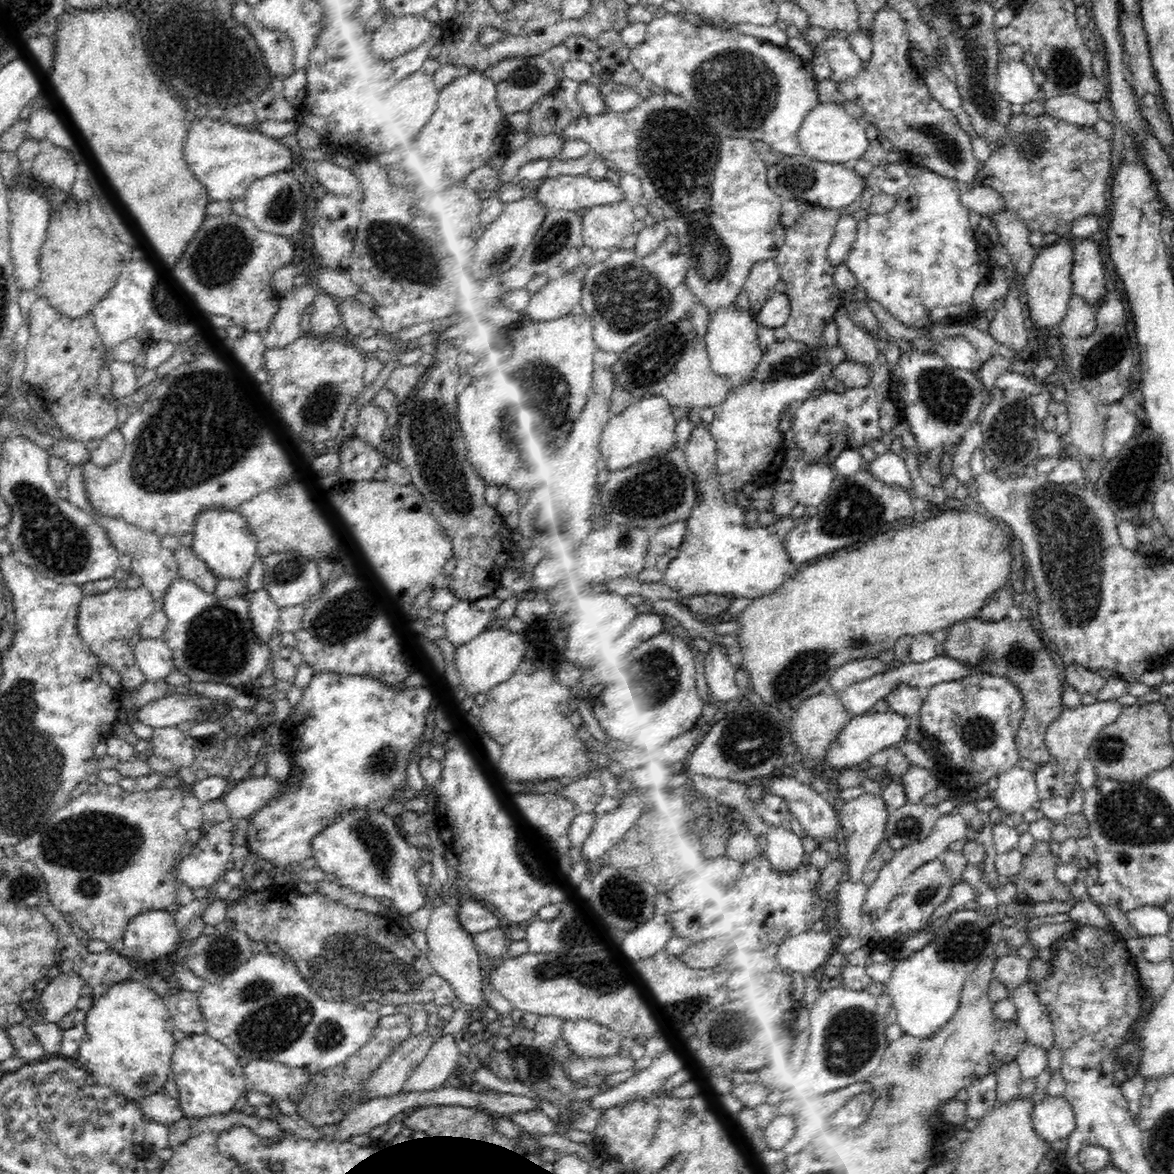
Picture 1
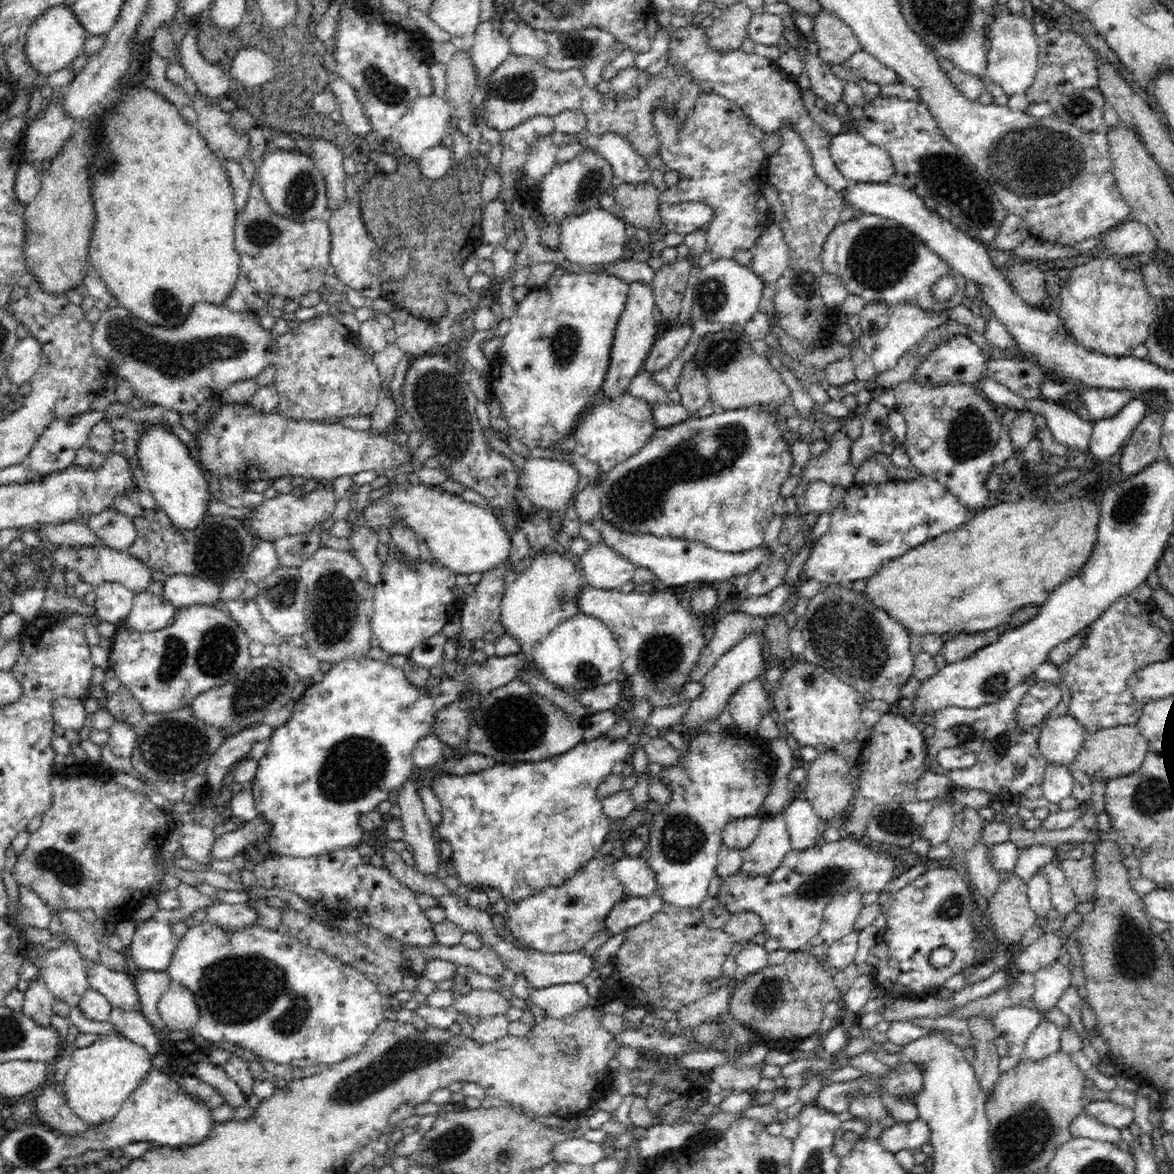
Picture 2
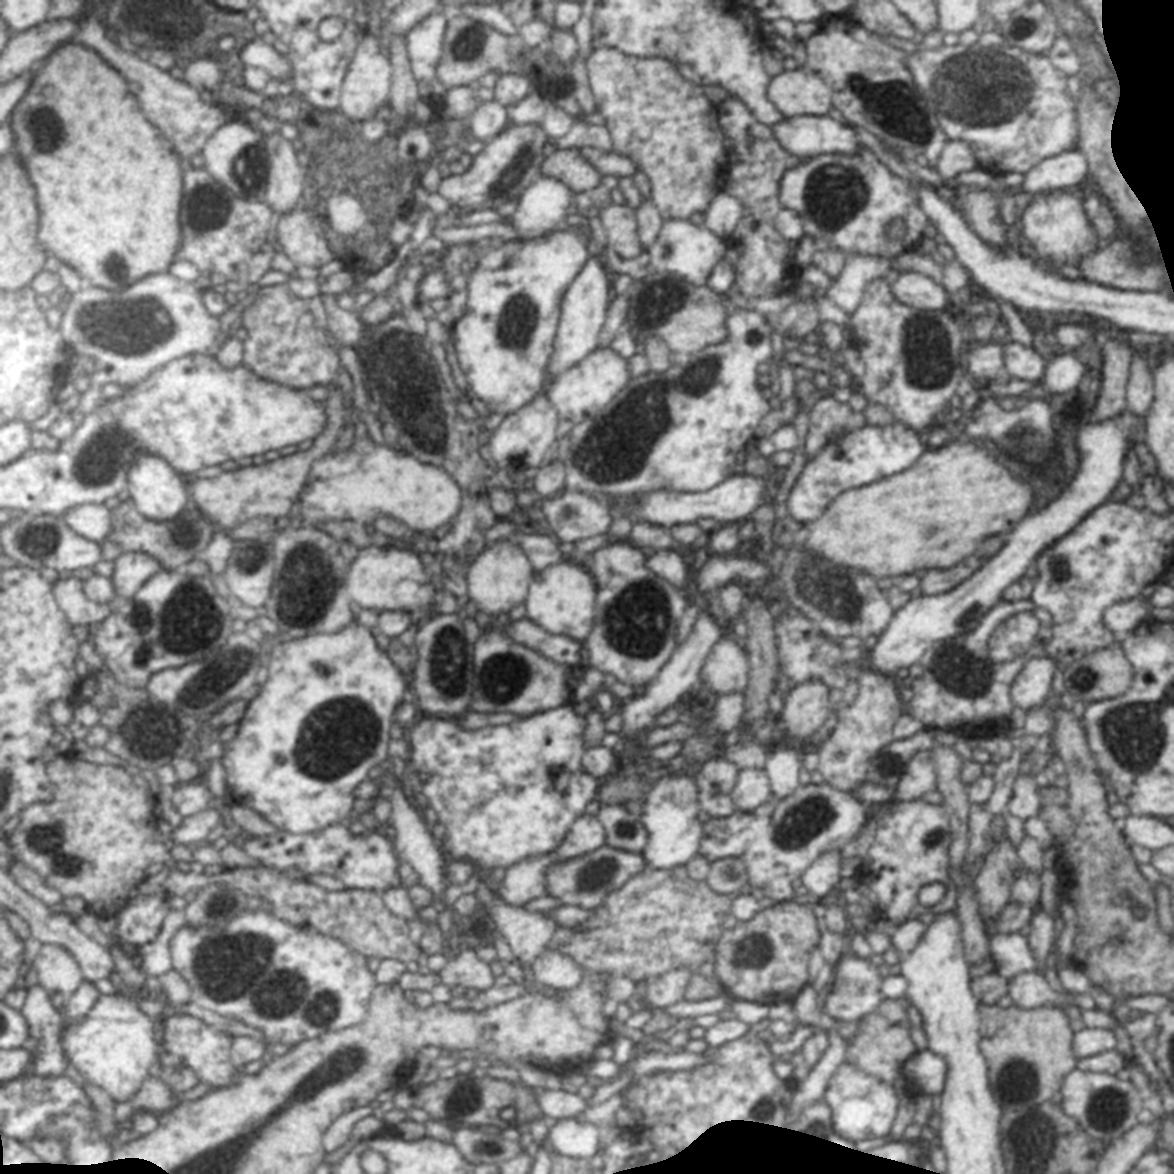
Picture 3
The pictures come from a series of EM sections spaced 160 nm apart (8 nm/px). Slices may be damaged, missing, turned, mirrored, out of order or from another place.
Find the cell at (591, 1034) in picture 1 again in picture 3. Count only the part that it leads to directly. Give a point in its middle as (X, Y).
(562, 973)

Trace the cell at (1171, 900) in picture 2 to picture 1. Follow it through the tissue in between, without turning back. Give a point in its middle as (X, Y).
(1151, 920)

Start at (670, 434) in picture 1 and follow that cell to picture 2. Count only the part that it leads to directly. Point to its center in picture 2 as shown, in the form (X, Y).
(611, 434)

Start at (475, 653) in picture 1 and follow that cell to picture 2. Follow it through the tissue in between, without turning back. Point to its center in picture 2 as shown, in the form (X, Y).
(544, 595)

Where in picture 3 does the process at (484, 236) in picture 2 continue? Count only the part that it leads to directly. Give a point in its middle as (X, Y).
(511, 162)

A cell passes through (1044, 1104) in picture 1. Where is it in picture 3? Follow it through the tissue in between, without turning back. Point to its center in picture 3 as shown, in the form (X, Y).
(1088, 1043)

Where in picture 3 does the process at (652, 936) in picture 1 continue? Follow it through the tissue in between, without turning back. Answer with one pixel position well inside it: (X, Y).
(671, 815)

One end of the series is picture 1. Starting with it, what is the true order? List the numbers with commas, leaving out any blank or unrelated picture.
1, 3, 2

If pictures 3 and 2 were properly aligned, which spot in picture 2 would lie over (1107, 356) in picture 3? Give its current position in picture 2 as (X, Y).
(1145, 432)

